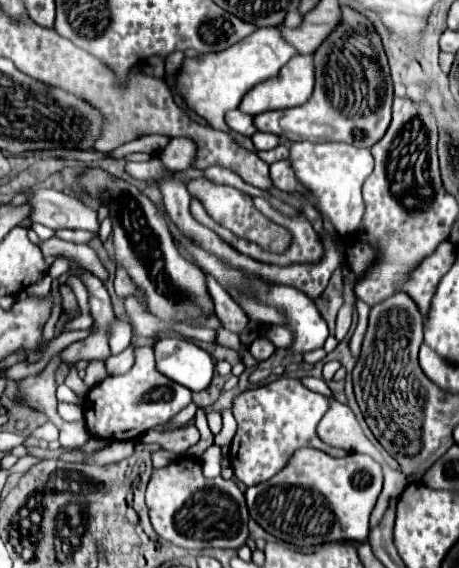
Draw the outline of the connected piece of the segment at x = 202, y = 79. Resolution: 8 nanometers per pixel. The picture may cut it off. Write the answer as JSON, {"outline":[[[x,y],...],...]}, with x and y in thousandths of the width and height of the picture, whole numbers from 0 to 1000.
{"outline":[[[571,48],[558,51],[549,62],[527,69],[523,76],[462,97],[436,97],[427,104],[405,104],[392,125],[388,143],[388,164],[401,171],[405,185],[423,192],[431,202],[440,202],[466,227],[501,234],[514,252],[529,261],[560,269],[545,241],[529,239],[488,217],[488,202],[501,192],[514,192],[527,178],[527,171],[558,153],[562,146],[593,139],[610,129],[610,121],[649,97],[649,86],[632,79],[606,48]]]}

